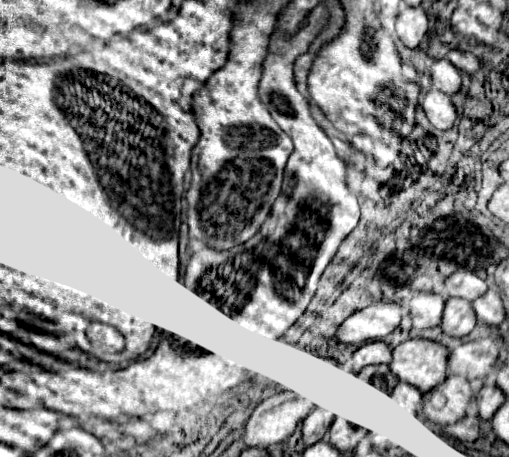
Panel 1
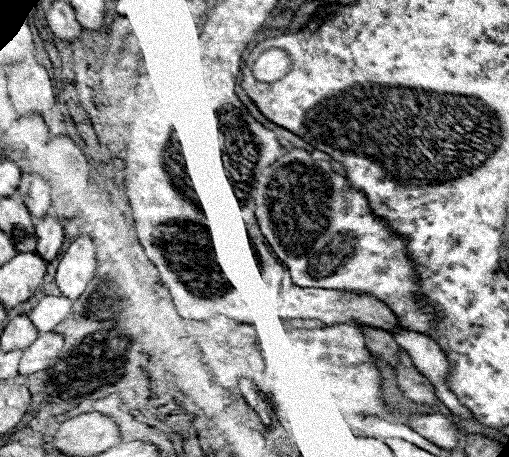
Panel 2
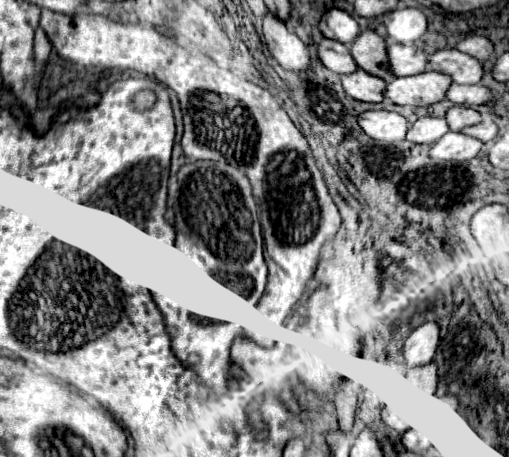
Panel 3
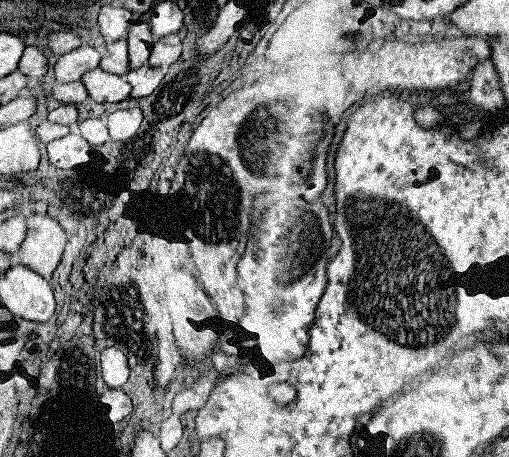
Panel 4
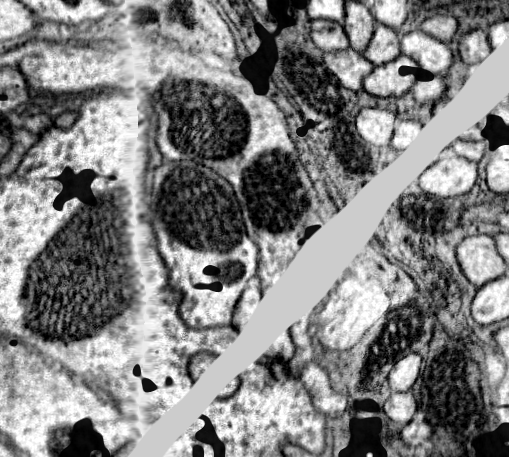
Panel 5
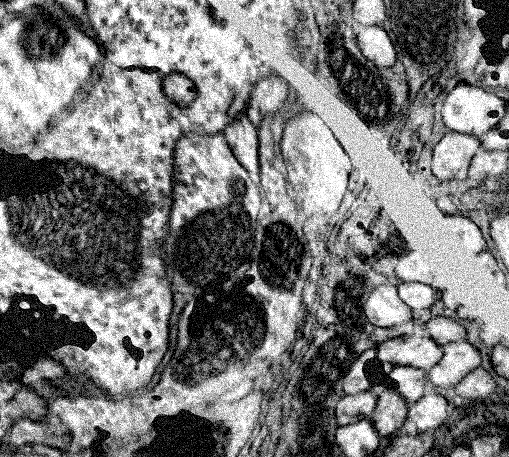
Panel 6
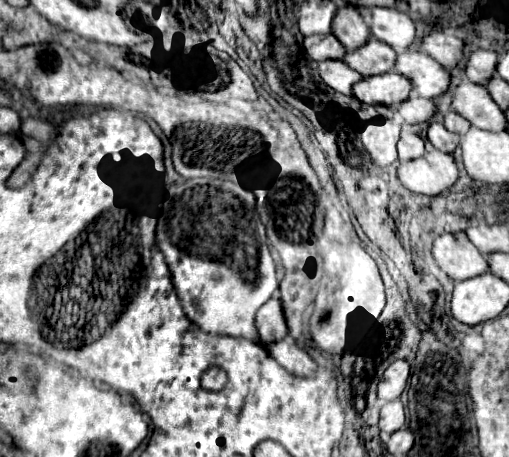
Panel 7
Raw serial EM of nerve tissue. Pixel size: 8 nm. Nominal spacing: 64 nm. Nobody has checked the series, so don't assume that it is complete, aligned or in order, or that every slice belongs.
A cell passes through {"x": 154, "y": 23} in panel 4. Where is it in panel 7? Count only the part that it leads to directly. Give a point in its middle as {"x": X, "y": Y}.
{"x": 316, "y": 16}

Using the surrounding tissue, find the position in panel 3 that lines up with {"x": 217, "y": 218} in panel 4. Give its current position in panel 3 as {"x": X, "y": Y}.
{"x": 282, "y": 219}

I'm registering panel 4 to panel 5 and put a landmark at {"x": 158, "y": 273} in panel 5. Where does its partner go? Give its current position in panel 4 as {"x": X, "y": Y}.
{"x": 323, "y": 305}

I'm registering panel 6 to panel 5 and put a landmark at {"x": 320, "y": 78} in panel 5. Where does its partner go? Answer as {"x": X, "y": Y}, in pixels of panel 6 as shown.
{"x": 339, "y": 366}

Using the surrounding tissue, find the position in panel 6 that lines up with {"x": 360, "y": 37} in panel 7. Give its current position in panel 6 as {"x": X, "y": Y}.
{"x": 393, "y": 408}

